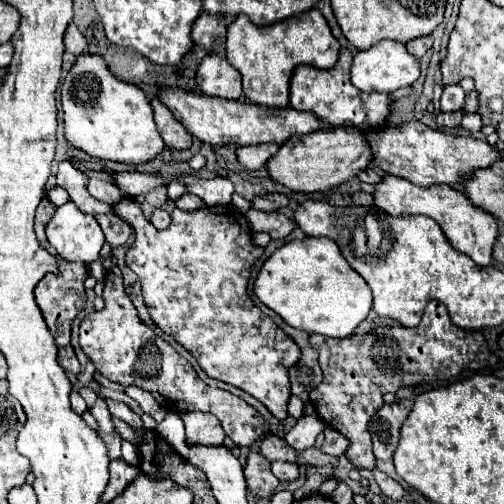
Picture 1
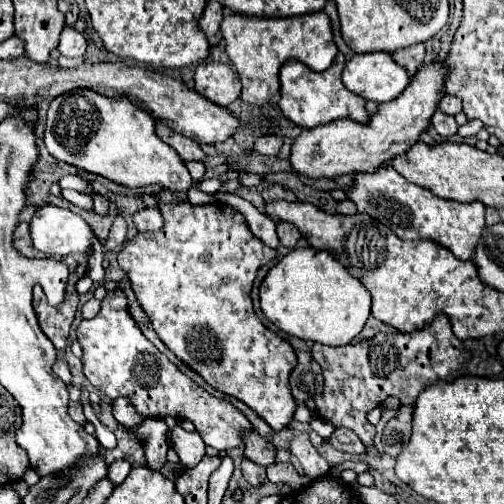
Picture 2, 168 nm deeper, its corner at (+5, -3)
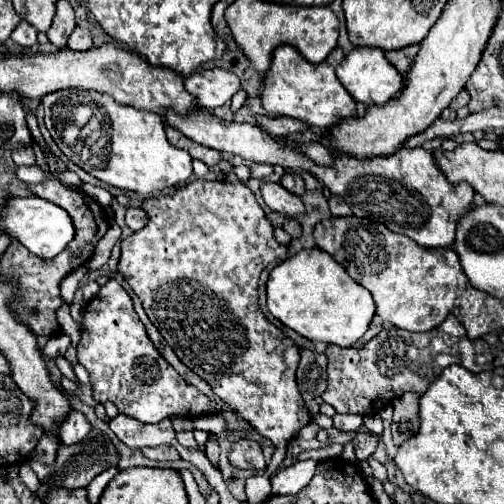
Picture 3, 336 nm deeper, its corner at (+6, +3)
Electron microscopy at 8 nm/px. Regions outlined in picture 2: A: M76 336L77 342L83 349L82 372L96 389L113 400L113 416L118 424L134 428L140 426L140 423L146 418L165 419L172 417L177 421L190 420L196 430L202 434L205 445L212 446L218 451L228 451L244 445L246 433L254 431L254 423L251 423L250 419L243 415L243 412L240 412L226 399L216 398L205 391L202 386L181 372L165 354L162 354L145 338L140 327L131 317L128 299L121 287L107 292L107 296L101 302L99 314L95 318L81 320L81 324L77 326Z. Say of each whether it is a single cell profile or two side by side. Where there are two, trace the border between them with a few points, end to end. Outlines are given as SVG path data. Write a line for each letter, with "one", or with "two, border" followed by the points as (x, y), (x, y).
A: two, border (112, 399), (119, 396), (126, 397), (145, 418)

